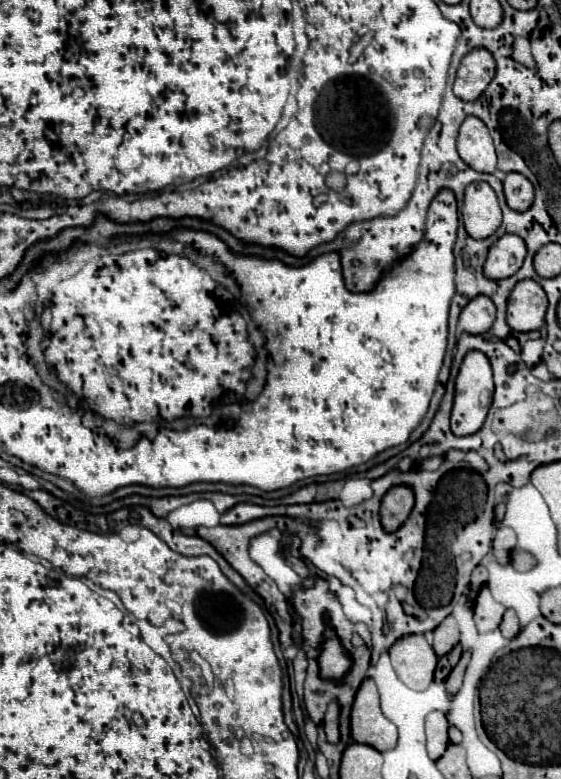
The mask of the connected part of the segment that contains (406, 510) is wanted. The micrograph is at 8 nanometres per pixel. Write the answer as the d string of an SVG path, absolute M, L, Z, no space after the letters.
M391 487L387 491L387 495L383 497L381 501L381 525L387 533L393 533L397 531L405 519L409 517L411 509L415 505L415 497L413 497L413 491L409 487Z

